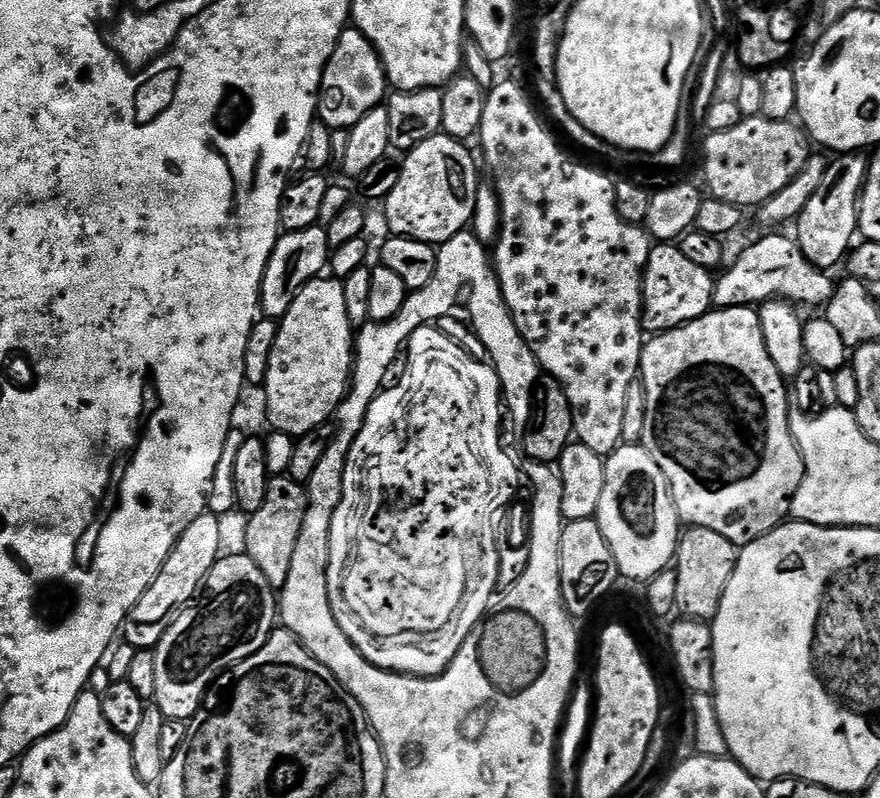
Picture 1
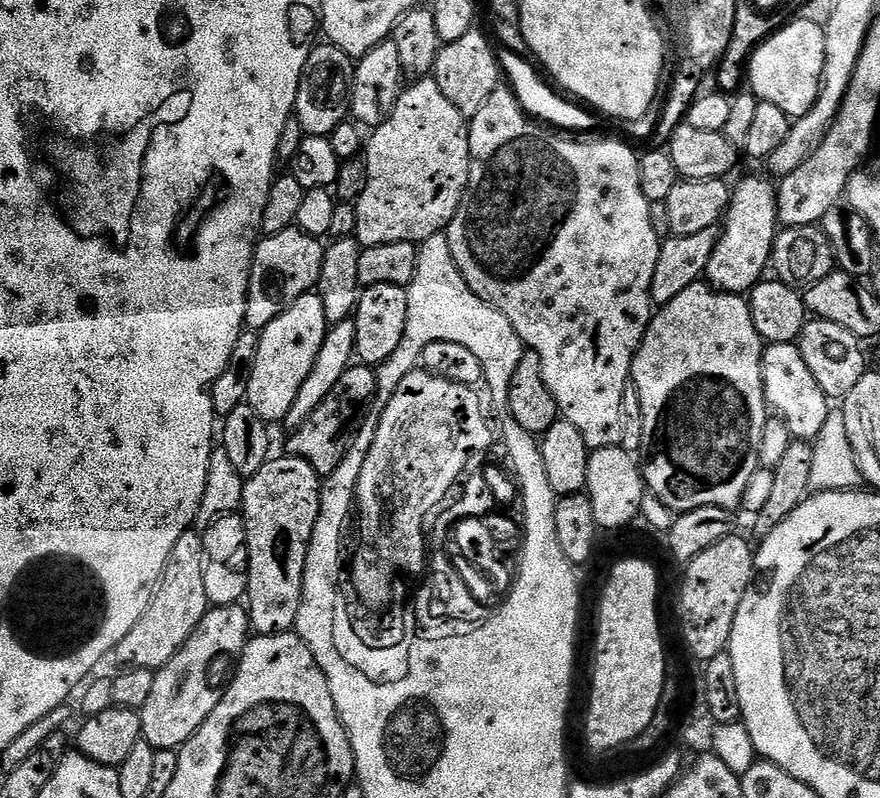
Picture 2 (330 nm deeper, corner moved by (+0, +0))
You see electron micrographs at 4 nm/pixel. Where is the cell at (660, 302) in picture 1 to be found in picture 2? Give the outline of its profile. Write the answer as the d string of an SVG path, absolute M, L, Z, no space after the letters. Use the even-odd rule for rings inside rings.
M767 175L764 176L748 176L737 188L735 185L731 189L726 219L716 241L716 250L710 256L706 273L707 283L718 292L751 293L769 271L780 209L777 185Z

